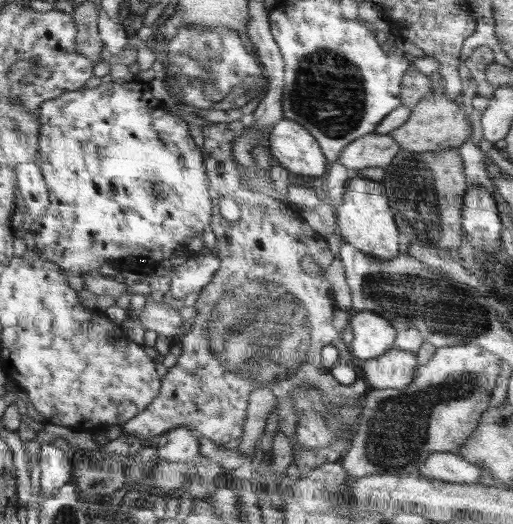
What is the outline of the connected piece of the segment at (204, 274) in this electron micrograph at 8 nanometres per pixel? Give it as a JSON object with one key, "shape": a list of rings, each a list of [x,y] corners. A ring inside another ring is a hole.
{"shape":[[[200,251],[188,256],[184,264],[172,270],[169,288],[179,304],[194,306],[200,296],[198,292],[211,282],[222,262],[214,254],[202,254]]]}

